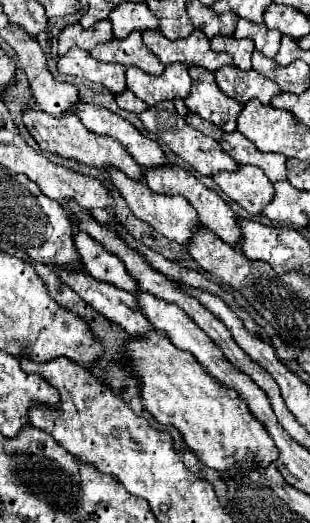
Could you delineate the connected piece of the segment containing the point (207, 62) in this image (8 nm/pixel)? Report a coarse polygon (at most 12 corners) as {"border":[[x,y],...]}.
{"border":[[199,29],[187,39],[145,31],[143,43],[163,65],[197,65],[215,73],[233,63],[211,51]]}

